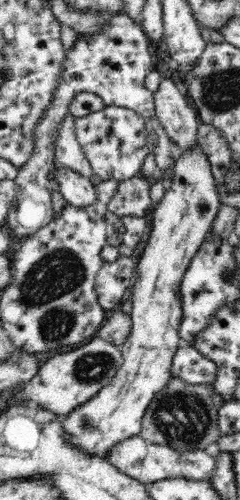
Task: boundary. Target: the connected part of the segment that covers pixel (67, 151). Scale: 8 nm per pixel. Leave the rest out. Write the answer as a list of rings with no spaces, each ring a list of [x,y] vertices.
[[[68,113],[59,125],[55,141],[55,161],[94,180],[90,162],[86,159],[82,146],[76,137],[75,119],[75,115]]]

